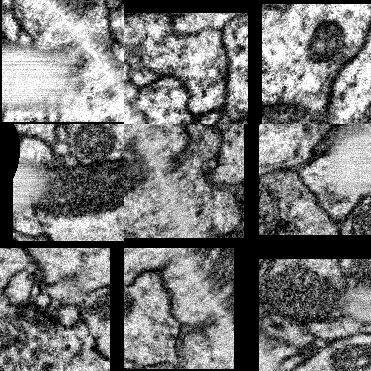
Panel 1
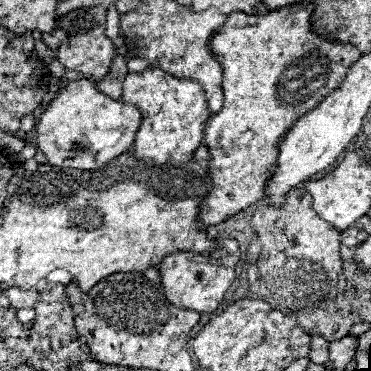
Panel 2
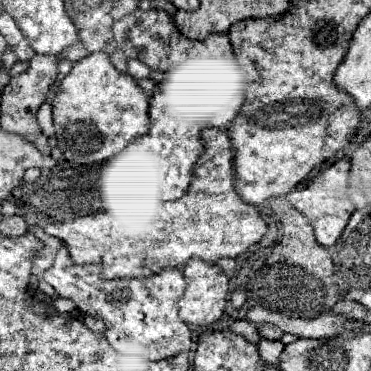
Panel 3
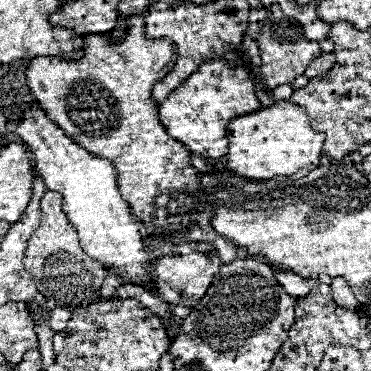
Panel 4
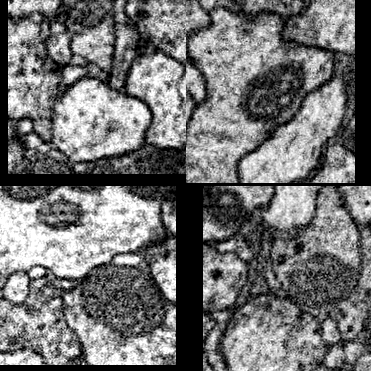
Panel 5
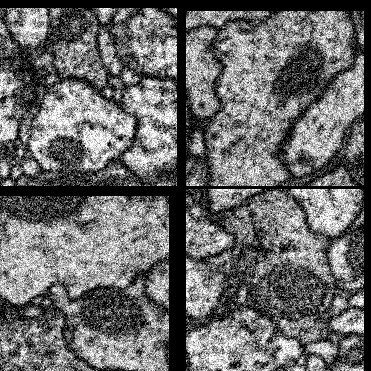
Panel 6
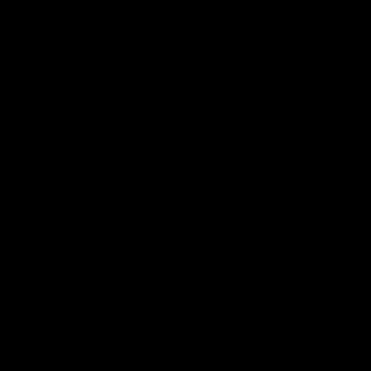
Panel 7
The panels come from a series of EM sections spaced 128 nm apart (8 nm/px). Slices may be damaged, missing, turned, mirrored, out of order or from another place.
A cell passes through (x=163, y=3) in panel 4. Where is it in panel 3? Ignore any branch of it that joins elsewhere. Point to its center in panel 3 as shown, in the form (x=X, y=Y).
(x=150, y=36)

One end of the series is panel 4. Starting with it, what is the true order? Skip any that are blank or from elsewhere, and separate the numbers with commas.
4, 5, 2, 6, 1, 3

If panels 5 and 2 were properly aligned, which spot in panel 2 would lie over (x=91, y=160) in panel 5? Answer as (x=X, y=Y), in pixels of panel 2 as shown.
(x=84, y=172)

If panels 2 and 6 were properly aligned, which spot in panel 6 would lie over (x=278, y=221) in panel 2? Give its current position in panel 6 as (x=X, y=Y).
(x=271, y=224)

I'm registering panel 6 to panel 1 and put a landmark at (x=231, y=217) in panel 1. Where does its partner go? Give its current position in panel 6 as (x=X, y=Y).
(x=233, y=236)

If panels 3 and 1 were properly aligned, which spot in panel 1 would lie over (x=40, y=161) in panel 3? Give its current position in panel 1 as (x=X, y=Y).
(x=58, y=162)

